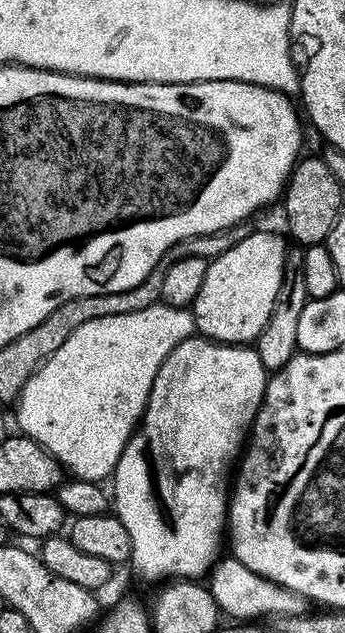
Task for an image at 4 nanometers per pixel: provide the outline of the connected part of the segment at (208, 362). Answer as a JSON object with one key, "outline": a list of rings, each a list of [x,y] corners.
{"outline":[[[193,334],[180,342],[172,350],[159,372],[155,376],[154,385],[151,388],[150,397],[147,400],[146,410],[141,421],[130,440],[126,449],[120,454],[119,462],[114,468],[112,482],[112,508],[124,522],[124,530],[128,530],[128,538],[132,538],[132,554],[129,563],[134,564],[134,572],[142,580],[162,580],[161,582],[173,582],[175,580],[193,580],[205,577],[213,569],[219,559],[218,547],[224,544],[224,533],[228,528],[228,480],[226,484],[226,471],[230,463],[239,455],[240,449],[247,443],[248,433],[251,431],[258,408],[262,405],[262,396],[266,392],[268,373],[266,367],[260,362],[257,351],[250,346],[237,344],[220,344],[216,340],[208,340],[201,334]]]}

